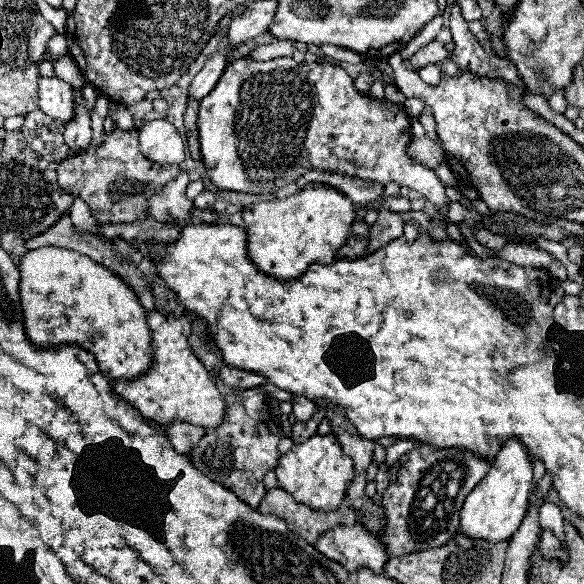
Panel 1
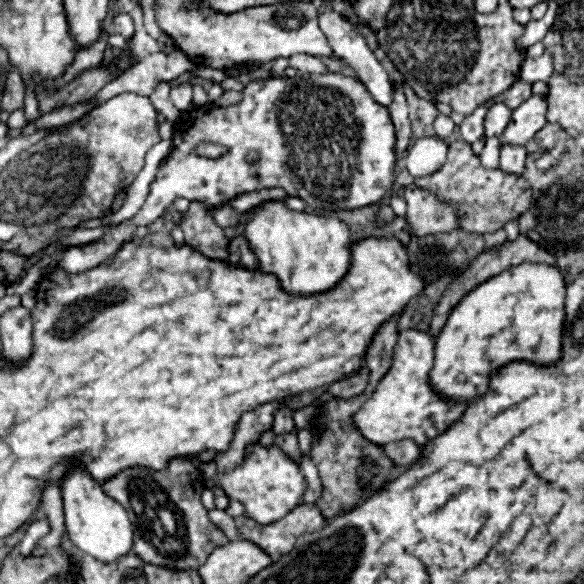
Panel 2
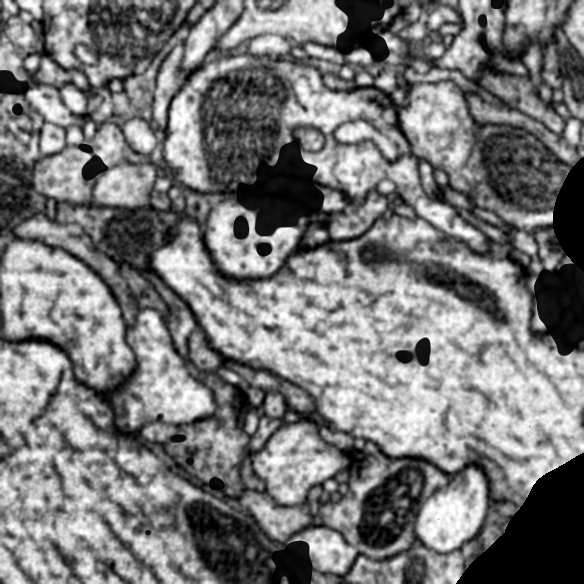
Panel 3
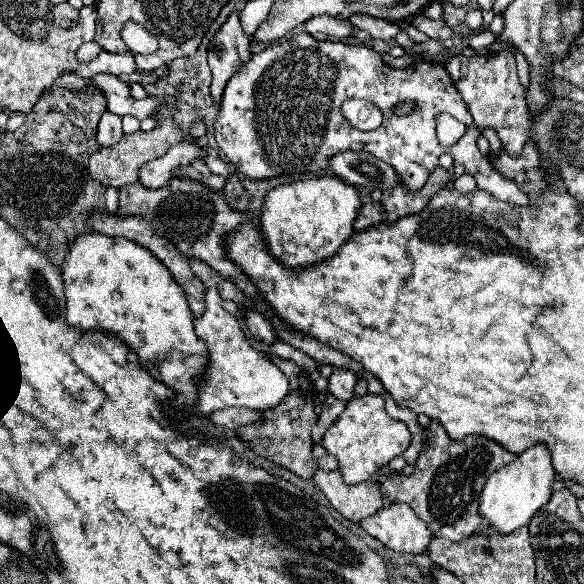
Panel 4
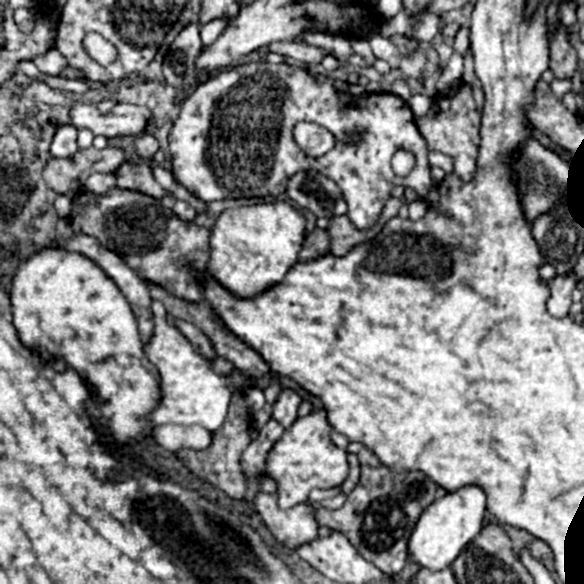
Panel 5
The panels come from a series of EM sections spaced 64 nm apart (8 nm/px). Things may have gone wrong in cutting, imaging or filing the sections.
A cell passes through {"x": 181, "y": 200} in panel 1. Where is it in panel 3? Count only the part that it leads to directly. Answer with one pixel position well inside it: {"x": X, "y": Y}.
{"x": 126, "y": 185}

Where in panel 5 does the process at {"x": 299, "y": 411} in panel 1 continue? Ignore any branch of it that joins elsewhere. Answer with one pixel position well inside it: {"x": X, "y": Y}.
{"x": 286, "y": 407}

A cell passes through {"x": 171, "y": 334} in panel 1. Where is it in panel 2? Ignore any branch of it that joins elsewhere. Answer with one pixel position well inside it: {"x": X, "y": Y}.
{"x": 404, "y": 405}

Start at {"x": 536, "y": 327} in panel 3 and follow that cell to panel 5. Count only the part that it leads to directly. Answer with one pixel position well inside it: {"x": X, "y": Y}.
{"x": 559, "y": 304}

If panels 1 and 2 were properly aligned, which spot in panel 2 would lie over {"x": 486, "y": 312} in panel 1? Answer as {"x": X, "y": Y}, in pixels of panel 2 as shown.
{"x": 102, "y": 322}

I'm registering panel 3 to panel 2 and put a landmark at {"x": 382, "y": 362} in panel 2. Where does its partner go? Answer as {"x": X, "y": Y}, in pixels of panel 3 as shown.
{"x": 176, "y": 339}

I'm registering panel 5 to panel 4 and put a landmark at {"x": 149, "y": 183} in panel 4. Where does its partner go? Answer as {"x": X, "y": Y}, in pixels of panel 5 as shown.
{"x": 101, "y": 193}

